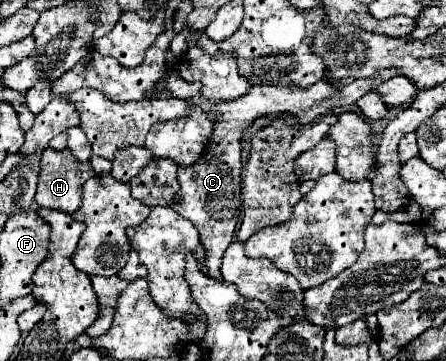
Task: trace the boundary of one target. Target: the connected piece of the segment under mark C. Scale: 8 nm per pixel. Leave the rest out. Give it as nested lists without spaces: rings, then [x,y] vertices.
[[[387,68],[381,70],[375,76],[369,76],[365,80],[353,80],[351,84],[343,88],[335,88],[327,78],[319,80],[313,86],[299,88],[299,86],[253,86],[253,90],[239,100],[233,102],[221,102],[215,106],[215,128],[213,128],[213,146],[209,150],[213,162],[197,162],[193,170],[179,170],[179,202],[173,206],[183,218],[187,218],[197,230],[199,230],[199,240],[207,252],[205,256],[205,268],[207,274],[215,280],[223,280],[221,276],[221,258],[225,248],[233,242],[235,230],[237,230],[237,220],[239,220],[239,210],[241,210],[241,132],[249,126],[259,116],[269,116],[269,114],[281,114],[289,112],[299,116],[303,124],[315,120],[315,116],[325,114],[329,108],[339,106],[343,100],[345,104],[355,104],[363,94],[373,90],[375,86],[381,86],[383,82],[391,80],[393,76],[401,76],[403,72],[399,68]]]

